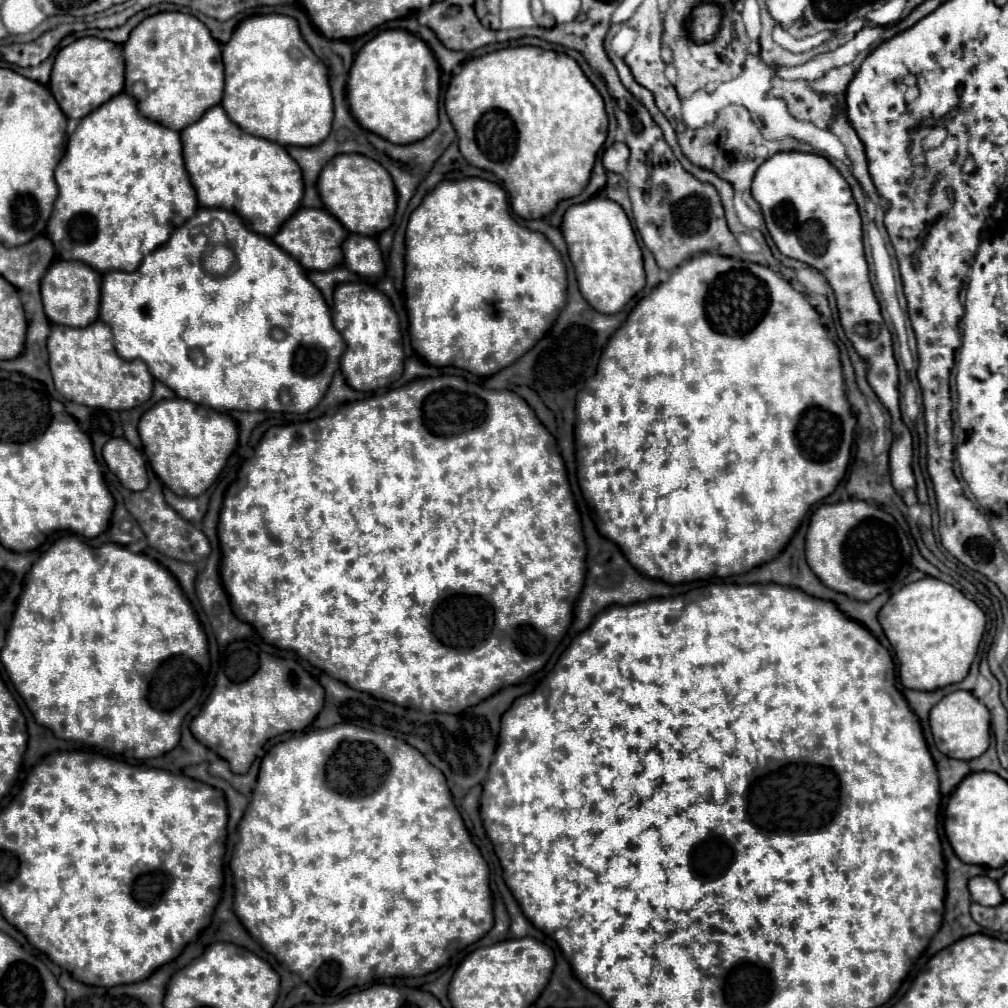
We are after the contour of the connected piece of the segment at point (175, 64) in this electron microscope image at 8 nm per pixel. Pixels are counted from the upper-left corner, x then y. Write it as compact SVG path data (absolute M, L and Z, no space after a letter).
M160 12L142 20L132 32L128 42L124 44L125 86L127 94L135 98L138 110L172 130L184 130L194 124L210 106L220 104L224 92L224 64L222 64L222 48L210 36L208 28L194 16L184 12Z

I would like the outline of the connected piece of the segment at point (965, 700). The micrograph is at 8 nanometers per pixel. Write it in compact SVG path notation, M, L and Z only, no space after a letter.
M956 690L946 694L930 710L930 730L936 742L936 748L956 760L972 760L986 752L990 744L990 712L988 708L974 698L970 692Z

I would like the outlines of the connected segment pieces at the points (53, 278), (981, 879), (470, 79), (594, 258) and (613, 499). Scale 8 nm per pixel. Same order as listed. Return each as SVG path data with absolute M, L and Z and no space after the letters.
M56 260L42 278L42 304L48 320L54 324L74 326L74 328L84 328L96 322L100 284L102 284L102 274L94 272L88 264Z
M974 876L968 882L968 890L974 902L982 904L982 906L998 906L1002 904L1002 894L1000 888L994 880L990 880L988 876Z
M516 46L468 60L450 80L444 106L458 136L462 156L478 168L490 170L506 184L512 210L526 218L544 218L564 198L578 196L592 174L598 150L608 134L602 96L584 76L576 60L538 46Z
M598 196L582 204L574 204L566 210L560 230L568 244L580 292L594 310L602 314L616 314L644 288L642 250L620 204Z
M718 254L690 258L668 282L656 286L650 296L636 304L626 322L608 340L596 374L586 380L582 392L592 392L596 400L594 406L582 408L576 416L576 478L586 502L596 510L596 530L600 536L618 544L638 572L666 584L728 578L774 560L800 526L808 508L836 490L848 466L856 416L844 394L838 346L826 336L818 312L806 302L804 294L796 292L790 282L762 264L748 262L746 266L742 260Z

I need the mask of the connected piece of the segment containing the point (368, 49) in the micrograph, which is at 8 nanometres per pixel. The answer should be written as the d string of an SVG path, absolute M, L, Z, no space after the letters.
M386 30L366 42L348 74L346 98L356 122L392 144L412 144L438 126L440 68L420 38L406 30Z

